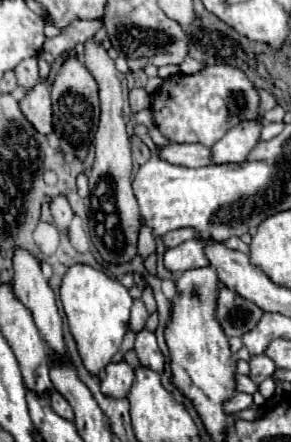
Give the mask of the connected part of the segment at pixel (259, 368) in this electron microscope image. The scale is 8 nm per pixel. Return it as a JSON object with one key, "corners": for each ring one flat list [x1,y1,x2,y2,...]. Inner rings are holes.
{"corners":[[251,355,251,359,249,359,249,377,253,379,253,383,259,385,263,379,271,377,273,371,275,371,275,363,267,355]]}

